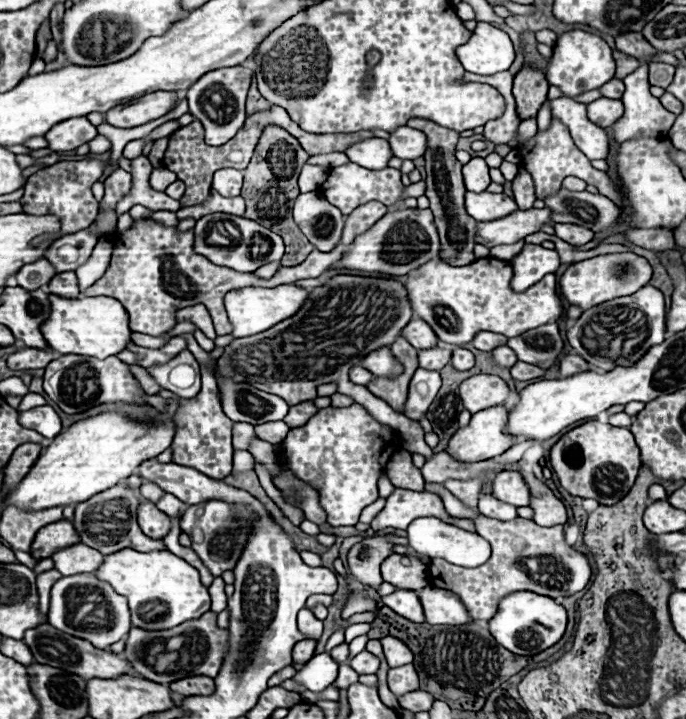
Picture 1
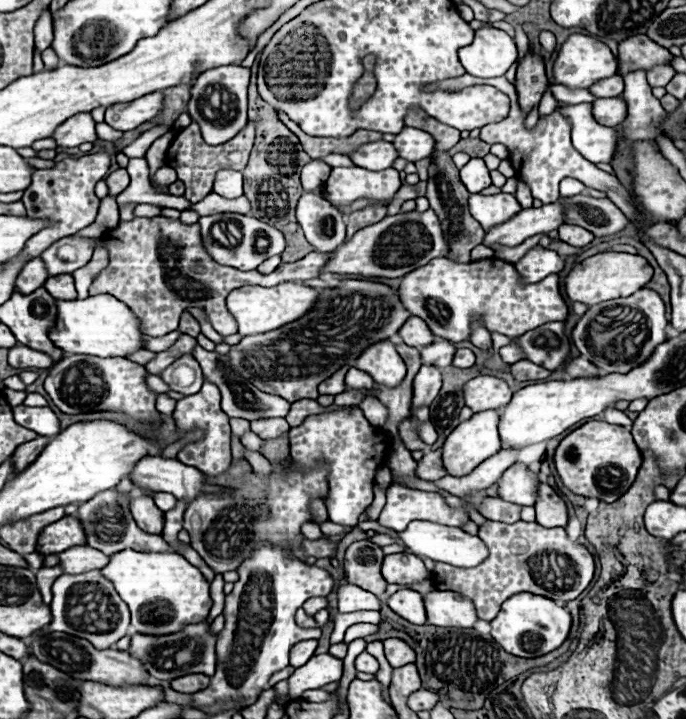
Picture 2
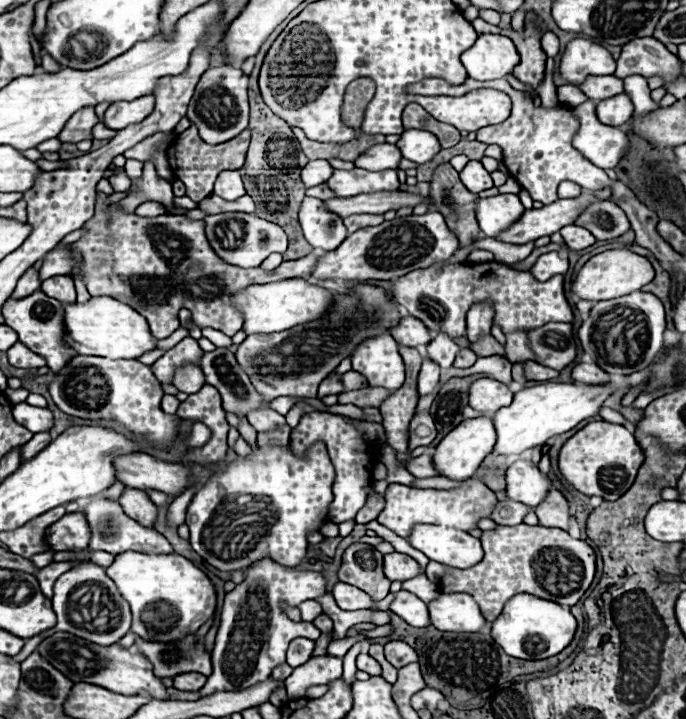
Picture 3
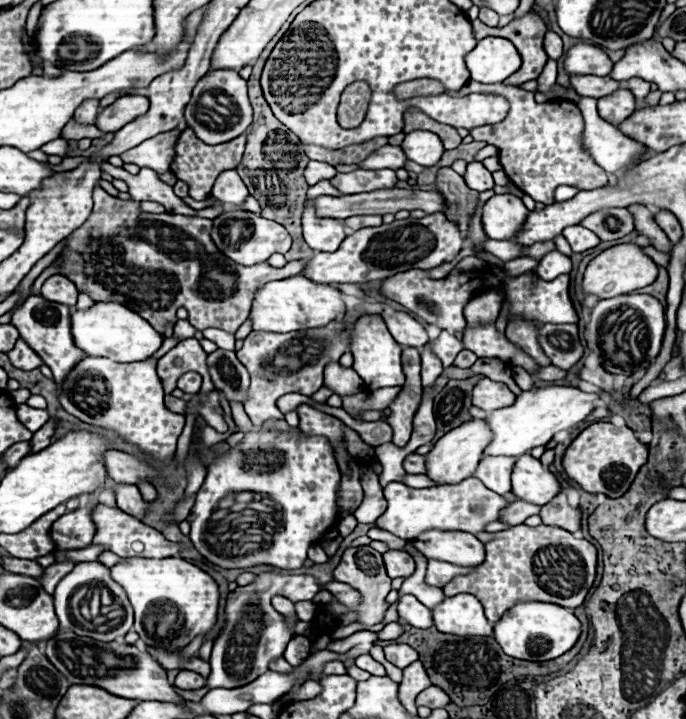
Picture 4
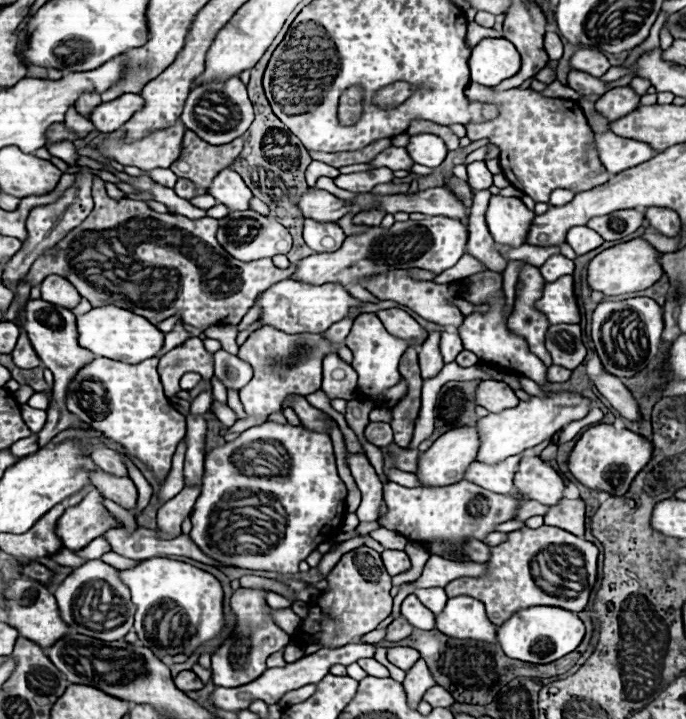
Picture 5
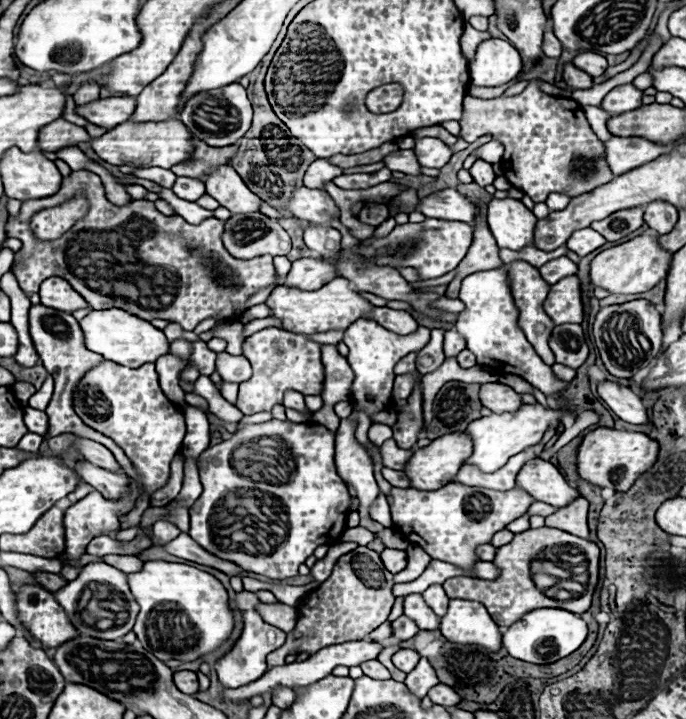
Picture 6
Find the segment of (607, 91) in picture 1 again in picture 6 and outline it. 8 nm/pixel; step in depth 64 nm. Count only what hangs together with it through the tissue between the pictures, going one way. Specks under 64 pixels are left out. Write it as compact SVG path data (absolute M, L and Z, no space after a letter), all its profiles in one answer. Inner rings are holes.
M566 64L566 66L564 66L564 82L566 82L570 88L574 88L574 90L588 90L588 88L594 86L592 76L588 76L586 72L574 68L572 64Z

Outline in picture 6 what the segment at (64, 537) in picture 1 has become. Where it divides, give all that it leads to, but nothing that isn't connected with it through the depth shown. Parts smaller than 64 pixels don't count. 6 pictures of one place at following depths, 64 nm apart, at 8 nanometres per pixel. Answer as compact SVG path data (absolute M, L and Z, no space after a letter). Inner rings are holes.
M130 482L130 496L124 496L120 498L118 502L114 500L108 500L108 498L102 498L100 492L90 492L86 498L78 500L76 504L72 504L66 514L64 514L64 536L66 536L66 544L70 548L66 548L66 552L72 556L72 558L80 558L88 546L88 542L98 536L98 534L106 534L110 530L118 530L116 528L116 520L118 520L118 512L130 512L136 504L140 496L140 486L138 482Z

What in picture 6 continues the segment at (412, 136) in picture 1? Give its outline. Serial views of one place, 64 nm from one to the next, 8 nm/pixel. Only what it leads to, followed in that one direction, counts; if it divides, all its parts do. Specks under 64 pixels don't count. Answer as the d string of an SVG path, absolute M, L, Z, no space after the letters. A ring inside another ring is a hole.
M418 138L416 140L416 146L414 146L414 154L420 162L420 166L426 166L426 168L442 168L450 156L452 156L452 150L438 138Z

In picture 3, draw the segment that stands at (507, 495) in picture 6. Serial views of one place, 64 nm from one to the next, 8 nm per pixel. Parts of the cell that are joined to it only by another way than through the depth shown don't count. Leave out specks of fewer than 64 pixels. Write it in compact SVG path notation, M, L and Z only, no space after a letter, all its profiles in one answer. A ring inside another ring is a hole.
M466 480L464 486L456 490L434 490L434 488L422 490L404 484L390 484L386 490L386 506L376 520L386 528L394 530L396 534L400 534L402 538L410 534L414 524L438 524L458 530L472 530L476 528L480 518L488 518L496 502L498 502L496 494L478 480Z

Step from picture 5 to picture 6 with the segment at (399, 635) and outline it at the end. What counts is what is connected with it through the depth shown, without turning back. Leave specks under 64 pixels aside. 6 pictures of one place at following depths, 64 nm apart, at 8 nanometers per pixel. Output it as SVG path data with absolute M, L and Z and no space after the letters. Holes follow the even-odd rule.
M400 616L400 618L396 618L396 620L392 622L392 636L394 636L396 640L412 638L416 632L418 632L418 630L416 630L416 626L414 626L414 622L412 622L410 618Z

